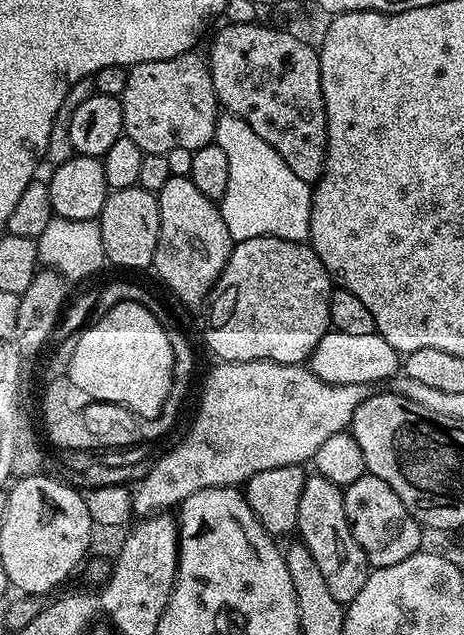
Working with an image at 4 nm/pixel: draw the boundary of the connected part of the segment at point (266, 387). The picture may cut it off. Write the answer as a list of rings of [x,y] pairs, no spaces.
[[[228,360],[216,363],[214,366],[216,368],[203,380],[203,393],[199,396],[199,409],[195,412],[195,421],[192,422],[187,437],[176,448],[169,449],[155,465],[152,463],[148,467],[145,478],[134,485],[131,493],[131,504],[132,513],[136,517],[142,518],[166,513],[168,510],[182,504],[185,498],[189,498],[189,494],[197,494],[197,490],[246,485],[247,480],[253,478],[253,474],[261,474],[261,470],[273,470],[277,466],[289,466],[290,464],[306,465],[328,438],[333,438],[333,434],[350,429],[351,419],[357,410],[357,406],[361,406],[361,402],[365,402],[365,398],[369,398],[373,394],[373,388],[370,384],[330,384],[329,382],[321,382],[321,378],[317,378],[317,374],[313,374],[310,367],[303,364],[282,364],[272,360],[250,360],[249,362]]]

